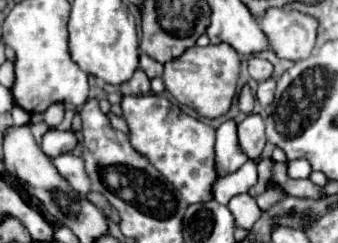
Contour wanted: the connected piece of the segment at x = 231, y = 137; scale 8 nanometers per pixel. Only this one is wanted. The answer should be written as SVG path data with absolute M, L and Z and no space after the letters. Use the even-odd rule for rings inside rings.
M224 121L216 129L216 173L218 177L226 177L234 171L238 171L248 159L240 155L240 147L236 147L236 123L234 121Z

